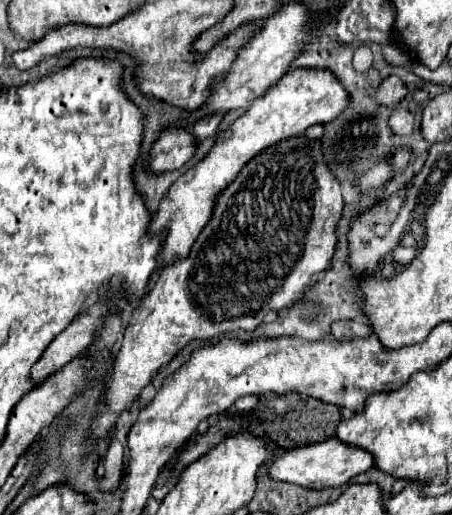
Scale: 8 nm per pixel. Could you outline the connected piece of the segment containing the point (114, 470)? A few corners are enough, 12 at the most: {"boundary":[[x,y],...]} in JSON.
{"boundary":[[114,440],[102,464],[102,492],[112,492],[124,470],[124,446]]}

